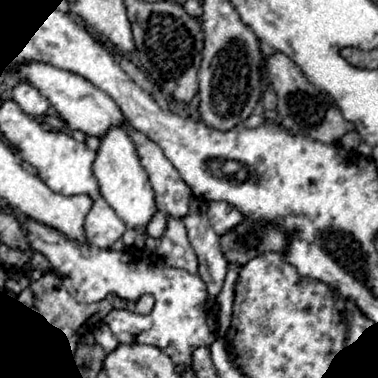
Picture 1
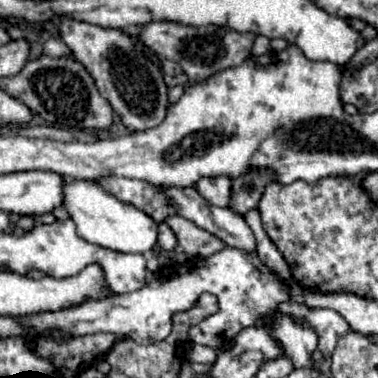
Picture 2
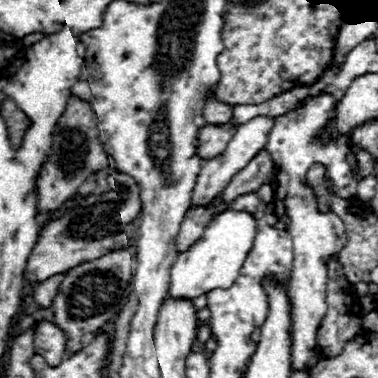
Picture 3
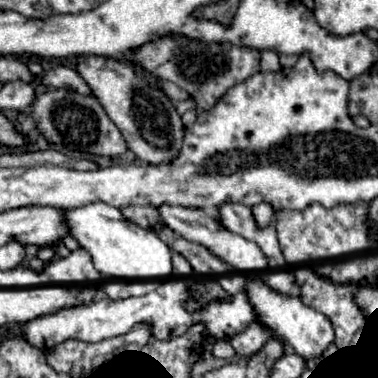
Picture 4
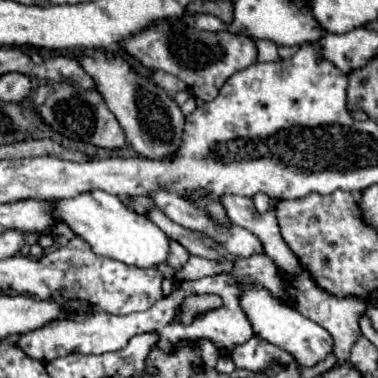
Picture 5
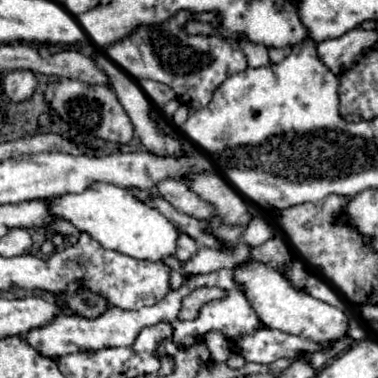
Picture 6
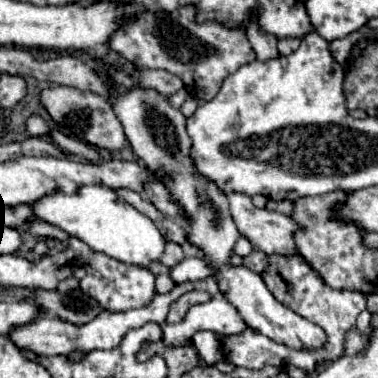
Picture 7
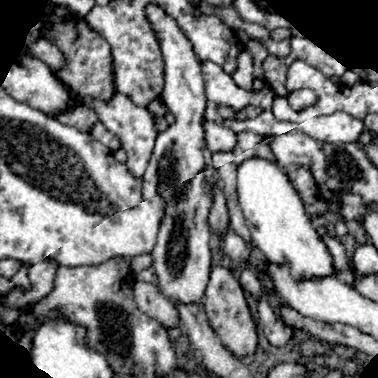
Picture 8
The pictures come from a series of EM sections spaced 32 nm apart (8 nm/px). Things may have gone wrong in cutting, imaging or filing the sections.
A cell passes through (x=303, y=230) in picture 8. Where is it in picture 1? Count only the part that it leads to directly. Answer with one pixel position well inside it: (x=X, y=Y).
(x=122, y=183)

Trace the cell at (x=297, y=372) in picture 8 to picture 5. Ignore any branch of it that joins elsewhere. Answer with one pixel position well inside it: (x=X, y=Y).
(x=13, y=88)

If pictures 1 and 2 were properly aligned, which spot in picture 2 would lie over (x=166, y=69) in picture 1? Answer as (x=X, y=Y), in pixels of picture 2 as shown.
(x=73, y=111)

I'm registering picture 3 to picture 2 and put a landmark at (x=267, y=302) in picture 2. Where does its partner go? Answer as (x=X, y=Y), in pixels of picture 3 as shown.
(x=331, y=115)

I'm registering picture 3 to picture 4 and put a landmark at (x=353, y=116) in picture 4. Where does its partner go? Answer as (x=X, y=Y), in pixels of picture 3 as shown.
(x=148, y=2)

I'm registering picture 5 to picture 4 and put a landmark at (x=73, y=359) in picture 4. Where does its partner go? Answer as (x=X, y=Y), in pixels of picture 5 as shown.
(x=74, y=372)

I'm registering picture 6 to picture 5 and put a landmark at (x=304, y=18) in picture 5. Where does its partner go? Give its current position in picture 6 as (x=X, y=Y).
(x=295, y=22)

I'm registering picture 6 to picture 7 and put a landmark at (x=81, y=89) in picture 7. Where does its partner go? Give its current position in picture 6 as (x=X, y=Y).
(x=89, y=83)

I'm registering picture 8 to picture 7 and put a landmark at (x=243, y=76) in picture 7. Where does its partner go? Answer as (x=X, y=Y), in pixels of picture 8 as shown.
(x=79, y=257)

